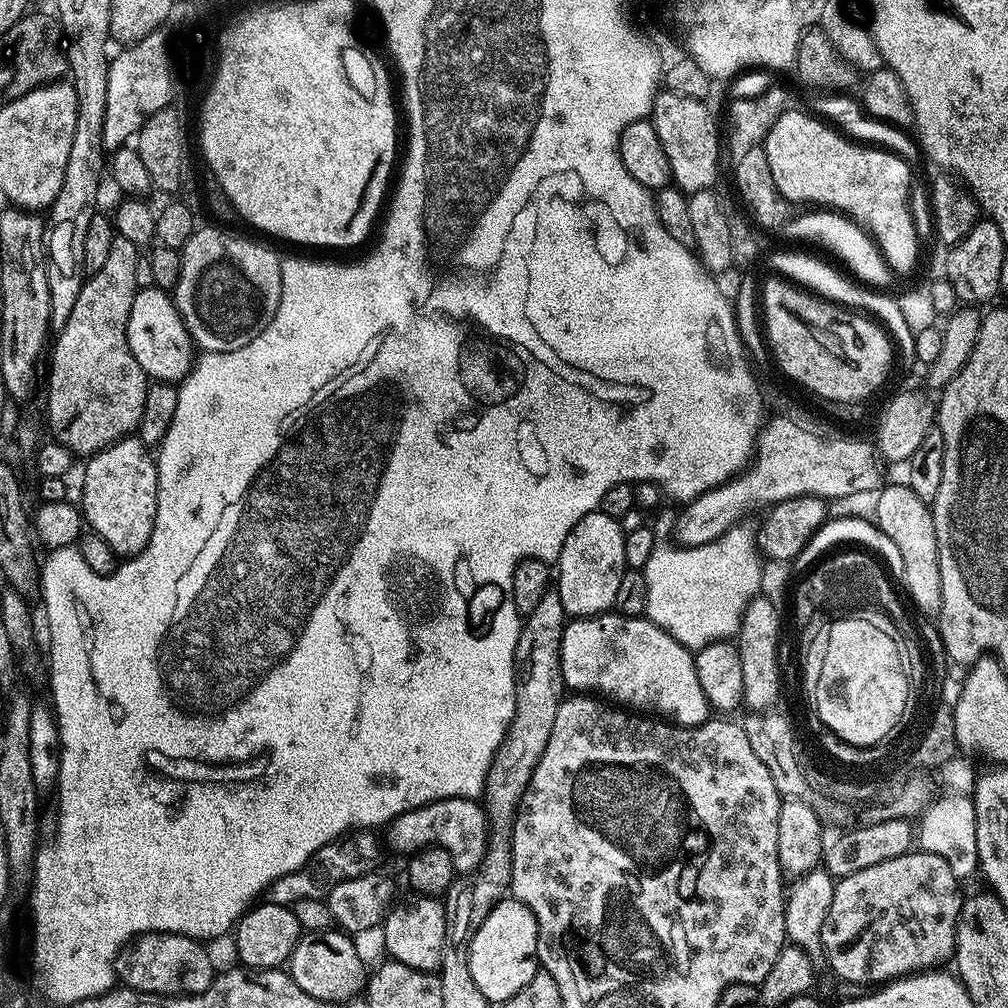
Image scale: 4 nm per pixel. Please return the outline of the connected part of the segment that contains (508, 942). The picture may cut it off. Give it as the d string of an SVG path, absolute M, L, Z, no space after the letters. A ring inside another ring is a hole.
M518 899L499 900L494 910L490 910L486 922L478 926L478 934L474 934L468 947L470 974L474 977L474 986L482 990L487 1000L493 1002L509 1000L536 976L538 971L537 946L538 926L534 913Z

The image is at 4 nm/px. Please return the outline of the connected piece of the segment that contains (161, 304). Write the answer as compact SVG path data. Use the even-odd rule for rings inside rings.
M155 286L141 287L134 298L134 306L130 306L130 318L128 319L128 345L138 358L138 366L148 377L156 382L180 382L192 371L194 367L194 345L192 336L188 332L188 327L184 325L184 320L180 312L176 309L175 299L165 289Z

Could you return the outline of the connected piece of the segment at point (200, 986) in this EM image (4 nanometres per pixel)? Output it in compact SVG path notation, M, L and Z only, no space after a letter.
M145 932L120 949L114 965L121 985L138 992L157 992L163 996L187 994L199 996L212 985L212 960L203 943L179 936L177 932Z

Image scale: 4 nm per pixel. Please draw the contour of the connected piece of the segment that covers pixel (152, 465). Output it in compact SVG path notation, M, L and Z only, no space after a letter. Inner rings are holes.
M125 438L117 444L111 444L97 452L87 461L84 468L84 481L80 484L80 500L78 507L82 513L82 520L88 524L93 533L102 537L106 546L116 552L117 557L131 558L139 554L150 542L150 534L154 530L154 518L158 506L158 474L156 461L149 445L143 444L138 438Z

